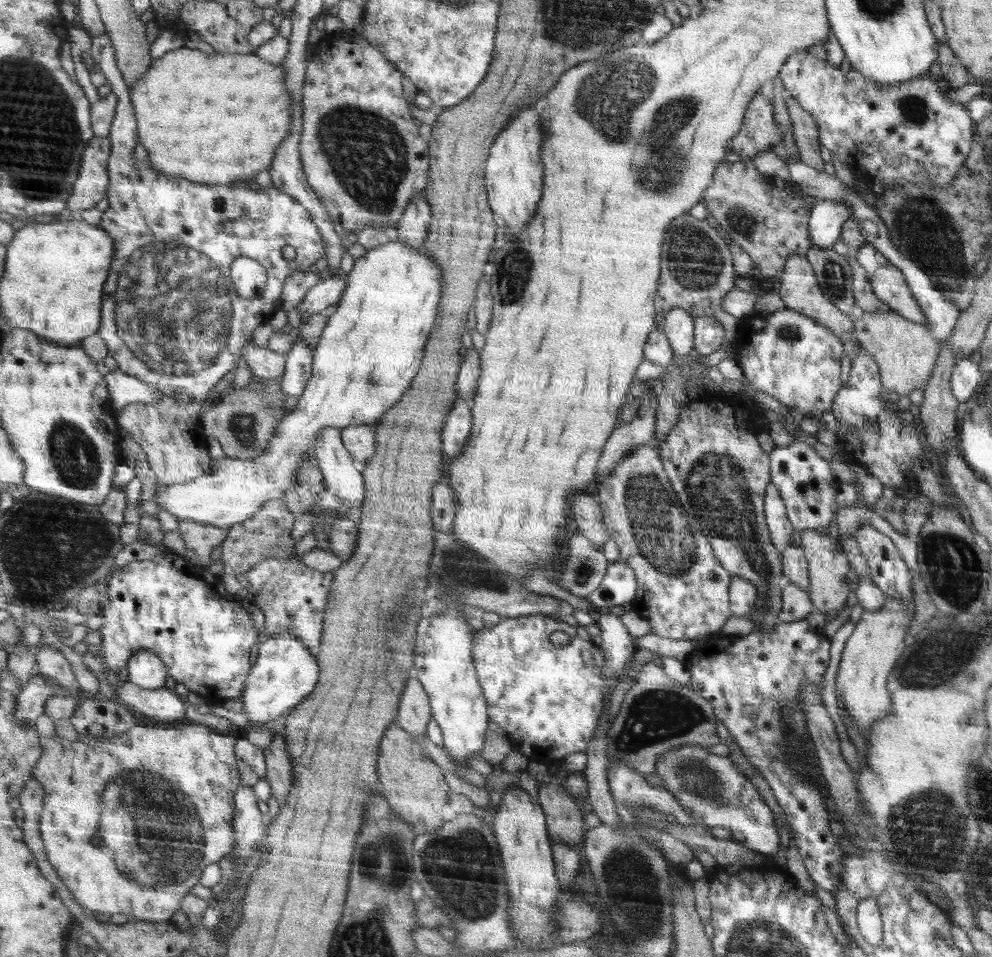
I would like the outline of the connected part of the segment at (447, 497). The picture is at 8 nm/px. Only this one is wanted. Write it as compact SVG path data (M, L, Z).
M441 480L435 490L433 490L433 506L431 506L431 516L435 520L435 530L449 534L453 528L453 518L455 518L455 508L457 498L455 492Z

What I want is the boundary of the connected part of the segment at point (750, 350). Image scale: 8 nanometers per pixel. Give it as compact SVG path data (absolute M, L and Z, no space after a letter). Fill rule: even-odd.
M777 310L765 318L749 316L737 326L735 360L739 362L743 382L753 390L793 408L803 416L819 416L831 410L839 392L839 360L843 358L843 344L825 326L793 312Z

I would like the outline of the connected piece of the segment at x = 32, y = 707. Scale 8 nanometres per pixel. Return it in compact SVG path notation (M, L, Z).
M31 672L25 690L19 696L19 710L17 718L25 724L35 724L35 720L45 714L47 702L61 694L61 686L55 684L51 676L45 676L41 672Z

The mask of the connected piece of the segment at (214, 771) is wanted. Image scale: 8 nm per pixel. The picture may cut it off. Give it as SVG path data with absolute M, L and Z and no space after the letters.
M187 722L183 728L157 728L157 726L137 726L129 730L127 734L119 734L113 738L95 738L89 734L81 734L75 742L77 752L51 752L51 738L41 738L41 746L45 748L41 762L37 764L33 778L43 784L47 796L45 796L45 808L41 818L41 836L45 850L49 854L49 862L59 874L61 880L69 886L75 900L91 910L93 914L131 914L131 920L139 922L171 922L175 914L181 910L183 900L191 894L191 888L201 884L201 878L205 870L219 860L223 860L227 854L233 856L235 850L235 796L241 790L241 774L239 774L239 758L237 758L237 740L229 734L223 734L215 728Z

